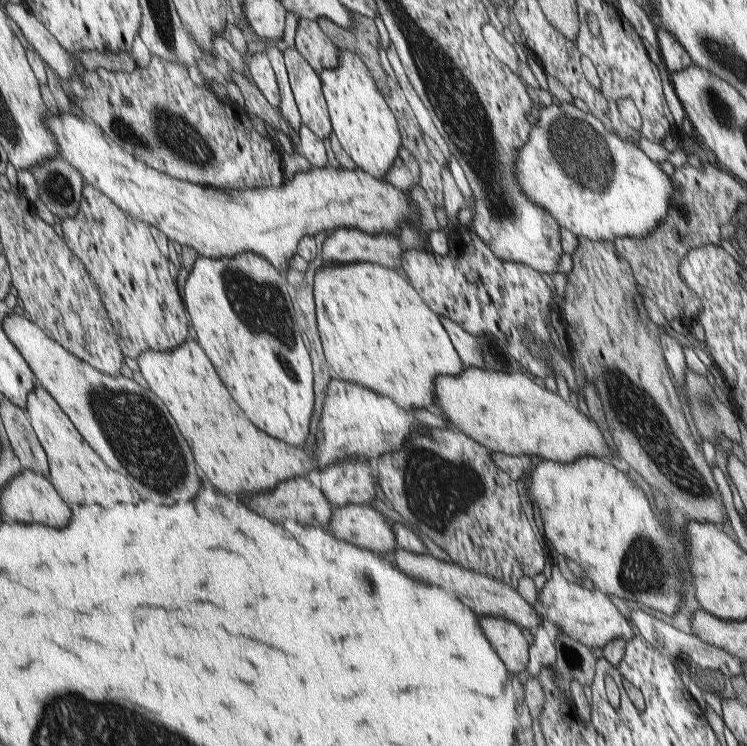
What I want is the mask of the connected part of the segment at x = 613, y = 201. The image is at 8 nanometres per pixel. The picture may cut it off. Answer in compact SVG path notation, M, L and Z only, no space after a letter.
M561 102L560 104L551 104L546 108L540 108L540 118L536 122L536 125L533 130L533 134L530 137L529 144L526 145L522 150L518 152L518 160L514 162L514 176L522 188L522 192L534 202L538 204L540 208L544 208L554 220L558 223L560 228L564 230L570 230L576 238L588 238L599 244L599 242L610 242L613 243L618 238L644 238L646 234L650 234L658 223L669 214L668 204L670 204L670 194L674 194L674 184L672 184L672 178L662 172L662 168L650 160L638 145L628 143L626 140L623 140L621 137L608 132L602 122L598 118L594 117L591 112L580 110L574 106L574 103Z

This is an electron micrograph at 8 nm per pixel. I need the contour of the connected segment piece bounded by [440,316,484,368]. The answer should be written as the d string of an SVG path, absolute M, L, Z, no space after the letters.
M440 316L440 322L444 326L444 330L448 333L458 356L462 359L465 367L484 367L484 359L482 352L480 352L480 344L478 339L472 334L468 334L456 322L452 322L449 318Z

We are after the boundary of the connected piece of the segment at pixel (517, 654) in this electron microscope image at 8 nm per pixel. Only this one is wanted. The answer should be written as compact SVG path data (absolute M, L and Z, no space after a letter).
M480 616L482 630L486 632L488 642L494 648L494 652L505 662L510 674L518 674L526 670L528 664L528 640L524 638L524 632L504 618Z

